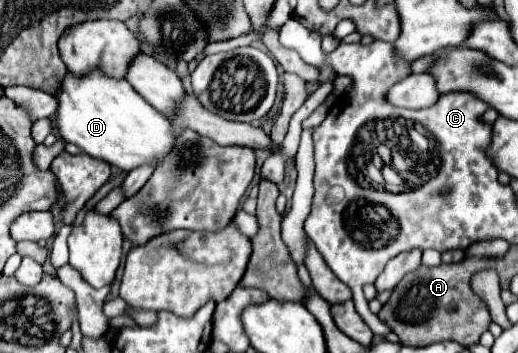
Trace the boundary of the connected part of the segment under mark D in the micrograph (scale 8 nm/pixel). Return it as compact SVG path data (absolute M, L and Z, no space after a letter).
M100 69L82 77L66 73L54 97L58 99L54 121L58 135L122 171L132 171L144 163L152 163L152 159L160 163L172 151L176 139L174 127L124 79L112 79Z

